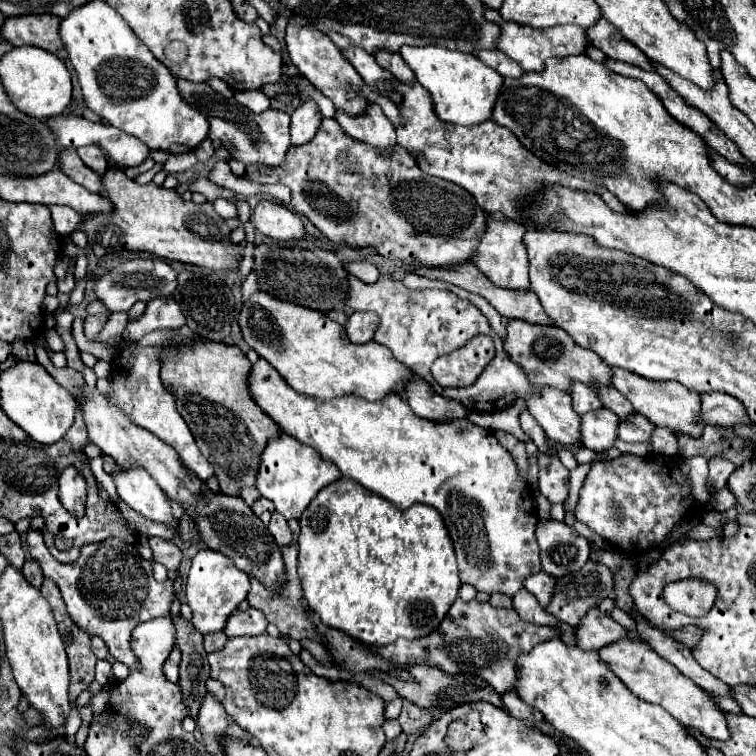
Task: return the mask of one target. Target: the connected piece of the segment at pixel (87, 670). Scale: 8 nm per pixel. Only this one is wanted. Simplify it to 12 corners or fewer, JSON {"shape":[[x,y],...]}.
{"shape":[[49,578],[41,594],[53,608],[71,662],[69,700],[93,682],[91,636],[67,614]]}

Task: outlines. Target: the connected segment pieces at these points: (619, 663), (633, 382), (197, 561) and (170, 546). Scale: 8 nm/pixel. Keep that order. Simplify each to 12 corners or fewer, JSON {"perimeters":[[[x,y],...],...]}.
{"perimeters":[[[645,642],[599,658],[635,696],[707,738],[729,738],[715,700]],[[611,368],[611,384],[651,424],[701,434],[699,394]],[[201,550],[185,584],[193,626],[223,630],[247,598],[249,576]],[[149,538],[155,562],[179,570],[183,552],[171,540]]]}

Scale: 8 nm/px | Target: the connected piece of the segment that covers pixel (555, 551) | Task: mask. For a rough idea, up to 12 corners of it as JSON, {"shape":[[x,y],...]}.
{"shape":[[537,520],[543,570],[577,572],[591,544],[565,522]]}

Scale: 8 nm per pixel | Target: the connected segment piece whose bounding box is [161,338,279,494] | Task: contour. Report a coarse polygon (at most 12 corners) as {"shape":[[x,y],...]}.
{"shape":[[203,338],[161,346],[161,382],[223,494],[255,486],[279,436],[251,362]]}

